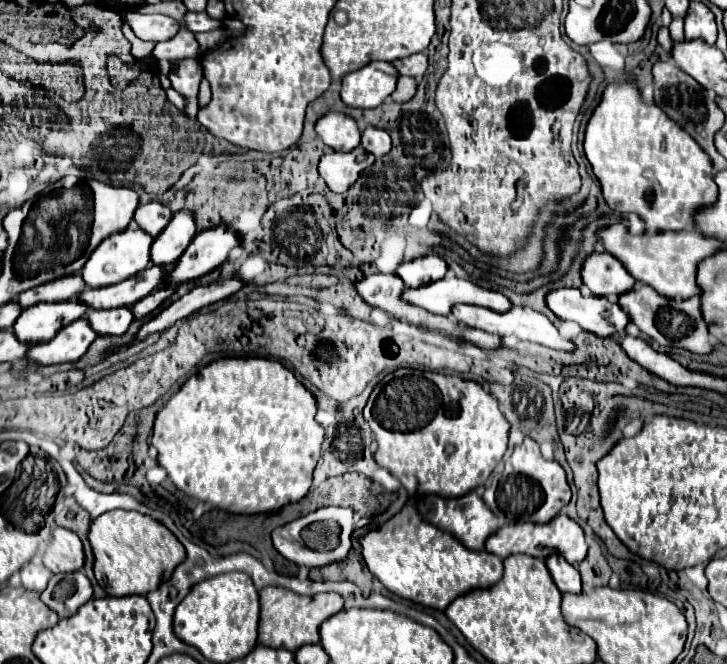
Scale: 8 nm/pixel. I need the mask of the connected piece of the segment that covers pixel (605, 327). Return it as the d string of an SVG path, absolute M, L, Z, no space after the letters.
M557 288L545 296L547 308L561 320L577 322L583 330L597 336L613 336L623 332L629 316L607 298L583 296L579 288Z

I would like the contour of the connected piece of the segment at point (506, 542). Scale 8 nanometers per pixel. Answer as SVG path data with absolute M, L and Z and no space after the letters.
M557 514L553 520L549 520L545 524L537 524L537 522L507 524L503 528L499 528L493 536L489 536L489 540L485 542L485 550L497 554L499 558L507 558L507 556L519 554L519 552L537 556L537 558L547 558L549 554L559 554L565 560L569 560L569 564L577 564L587 556L587 542L585 542L583 530L577 522L573 522L567 514Z

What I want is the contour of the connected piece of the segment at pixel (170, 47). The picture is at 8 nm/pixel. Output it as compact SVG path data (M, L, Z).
M179 30L171 40L157 42L153 48L155 58L167 58L167 60L183 60L197 56L199 46L193 32Z

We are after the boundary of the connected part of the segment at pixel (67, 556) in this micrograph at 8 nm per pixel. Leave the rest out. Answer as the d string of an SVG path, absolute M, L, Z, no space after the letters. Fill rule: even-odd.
M57 528L53 542L45 550L43 564L51 572L77 572L83 568L83 560L83 542L79 536L67 528Z

